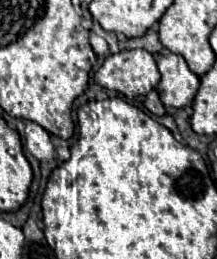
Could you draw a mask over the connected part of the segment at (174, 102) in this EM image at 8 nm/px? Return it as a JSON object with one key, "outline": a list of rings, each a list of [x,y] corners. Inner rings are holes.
{"outline":[[[172,52],[162,54],[158,58],[158,70],[162,78],[156,86],[156,92],[160,94],[162,104],[172,108],[190,106],[200,86],[200,78],[188,68],[186,60]]]}

